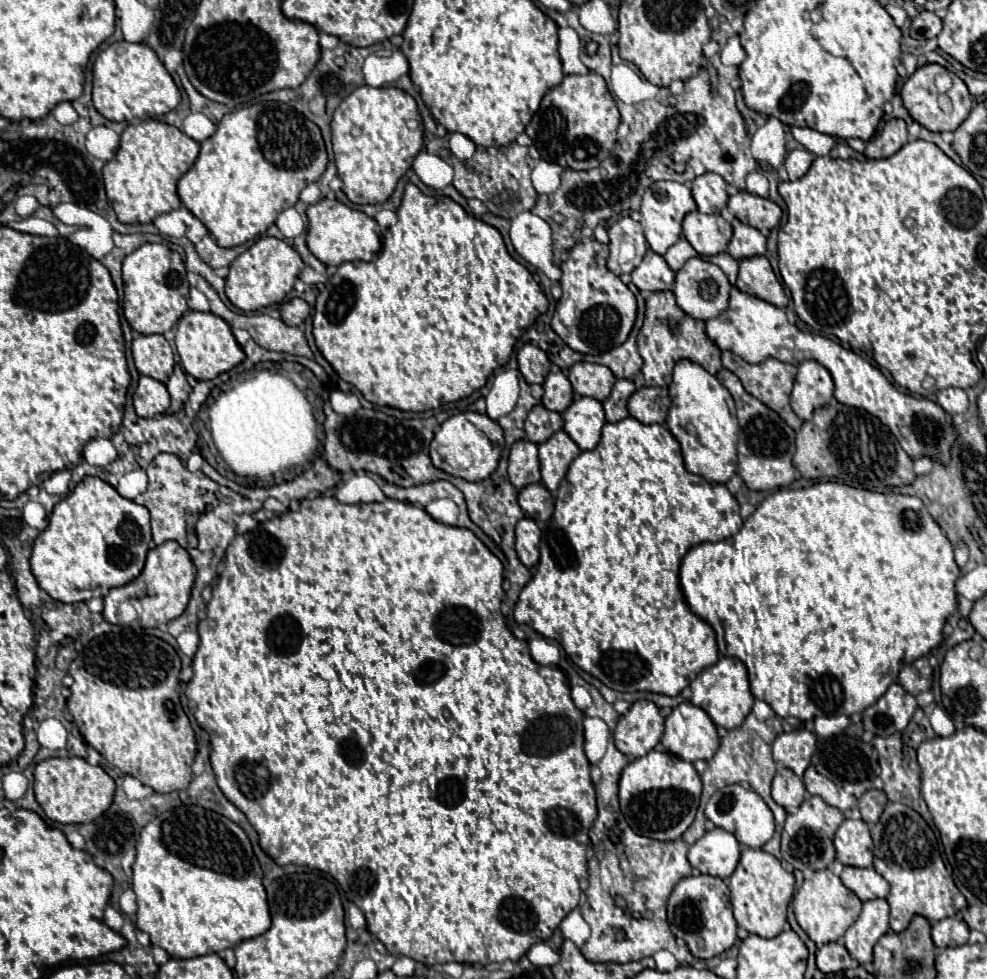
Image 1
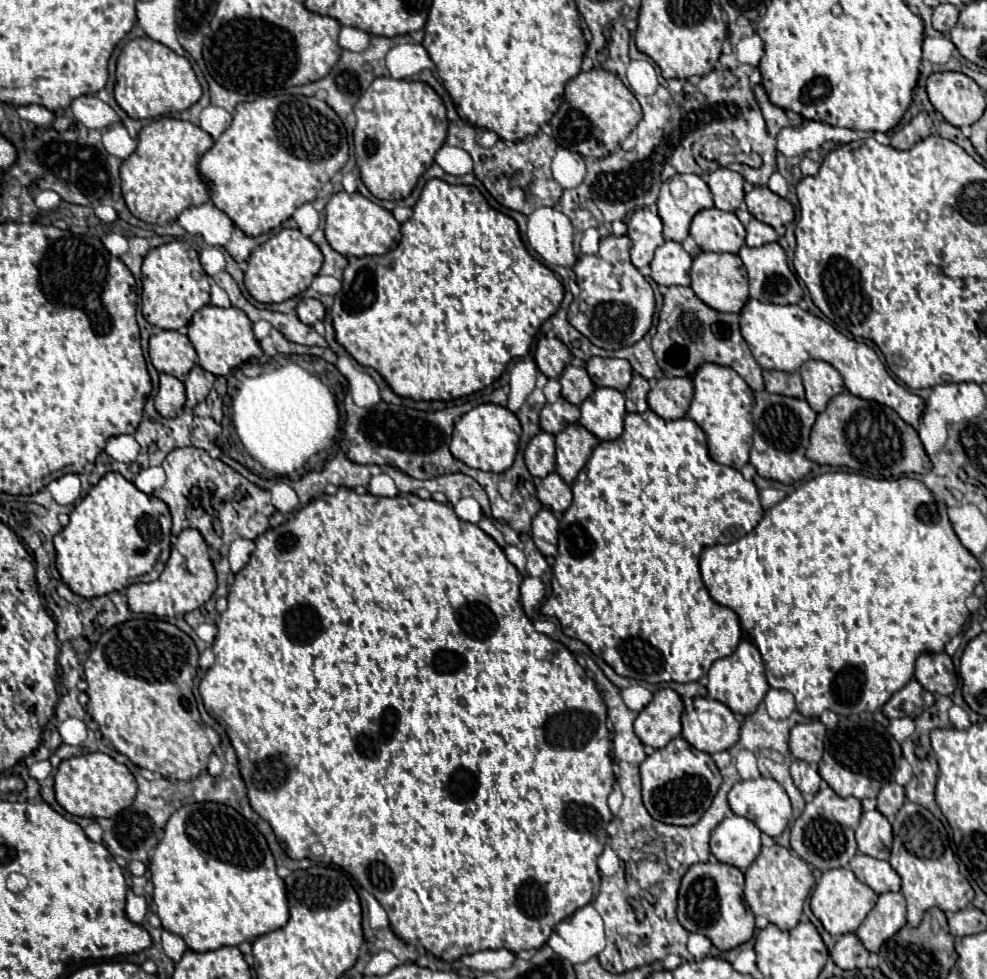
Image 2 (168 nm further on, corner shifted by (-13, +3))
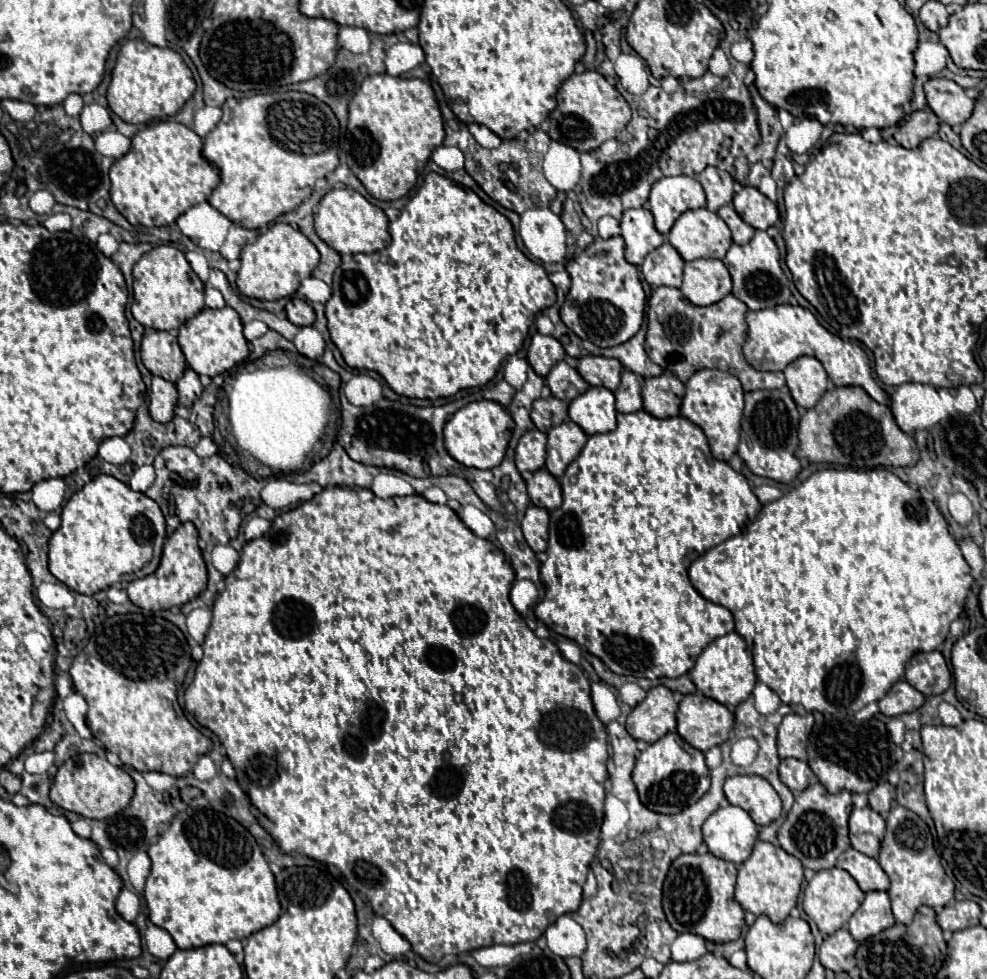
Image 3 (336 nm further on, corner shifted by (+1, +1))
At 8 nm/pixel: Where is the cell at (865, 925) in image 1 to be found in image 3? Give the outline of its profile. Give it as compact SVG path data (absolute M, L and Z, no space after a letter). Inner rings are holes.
M868 892L860 908L852 914L848 922L850 934L856 942L862 942L878 932L890 928L894 924L894 916L890 912L890 898L886 892Z

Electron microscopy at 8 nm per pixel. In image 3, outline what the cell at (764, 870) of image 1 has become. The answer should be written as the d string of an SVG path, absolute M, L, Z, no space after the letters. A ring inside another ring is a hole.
M758 840L754 844L750 858L738 866L736 900L744 910L754 912L756 916L766 914L772 922L782 922L796 906L802 880L804 880L804 866L798 858L794 858L780 846Z

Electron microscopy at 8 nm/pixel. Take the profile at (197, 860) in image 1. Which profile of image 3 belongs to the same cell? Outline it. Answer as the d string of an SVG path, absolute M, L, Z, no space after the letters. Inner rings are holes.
M188 808L176 814L170 828L148 848L148 856L152 860L152 872L146 880L144 898L150 910L150 920L152 924L168 930L176 946L182 950L206 944L226 944L234 938L248 938L276 922L280 916L274 874L270 872L258 842L240 822L222 812Z

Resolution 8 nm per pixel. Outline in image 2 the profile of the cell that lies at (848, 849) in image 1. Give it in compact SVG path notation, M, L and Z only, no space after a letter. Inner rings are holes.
M876 798L864 799L861 801L862 818L856 828L856 842L858 850L866 856L878 858L878 860L888 860L890 858L890 846L892 846L892 828L890 822L875 810L877 807Z

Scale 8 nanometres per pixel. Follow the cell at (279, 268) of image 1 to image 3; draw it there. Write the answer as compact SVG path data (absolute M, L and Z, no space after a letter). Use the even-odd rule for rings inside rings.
M284 222L272 224L254 244L246 244L240 256L240 270L236 286L238 290L248 298L260 298L260 300L280 300L290 298L300 282L312 274L312 270L320 262L320 252L316 246L296 228Z

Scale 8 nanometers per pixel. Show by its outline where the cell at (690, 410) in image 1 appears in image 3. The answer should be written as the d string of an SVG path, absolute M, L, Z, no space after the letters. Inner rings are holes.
M698 370L688 382L686 382L686 396L682 400L680 414L694 424L698 424L708 442L710 450L718 460L730 460L730 456L738 448L740 438L740 420L744 410L744 390L736 376L722 370Z

